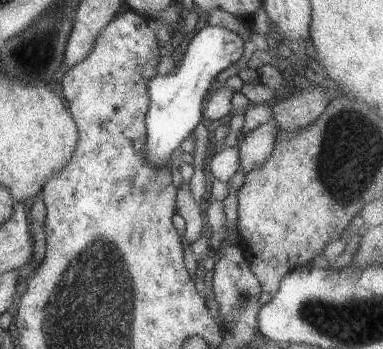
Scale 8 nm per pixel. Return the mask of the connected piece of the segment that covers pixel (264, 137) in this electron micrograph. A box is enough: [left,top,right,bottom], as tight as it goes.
[238,121,276,176]

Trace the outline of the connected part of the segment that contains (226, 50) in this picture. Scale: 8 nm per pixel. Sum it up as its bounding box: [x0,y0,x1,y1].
[145,25,244,169]

